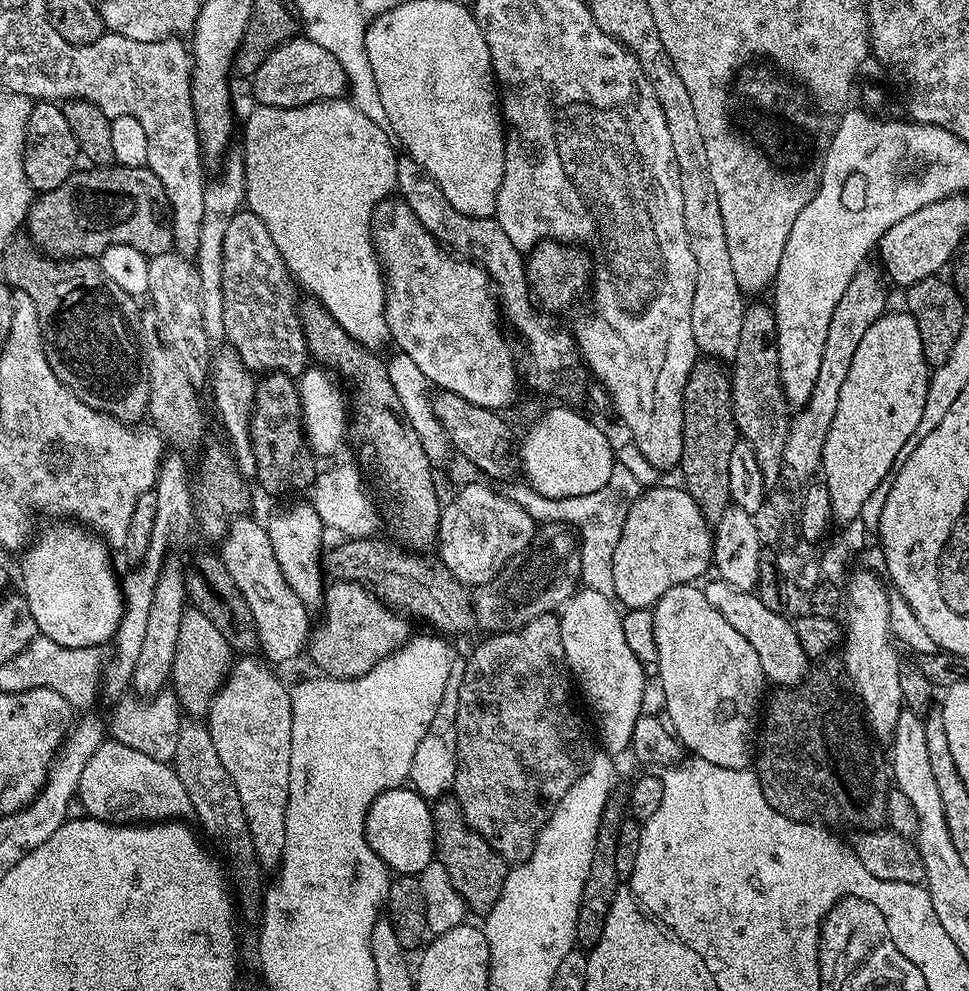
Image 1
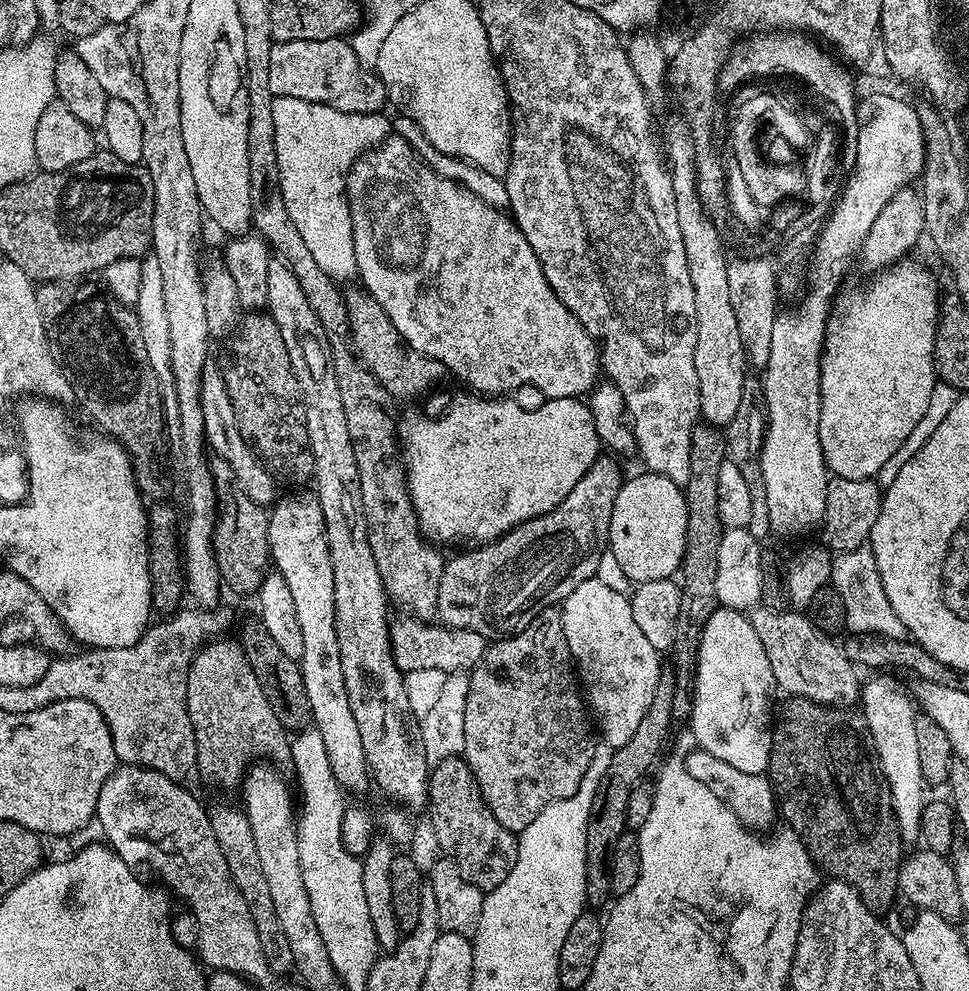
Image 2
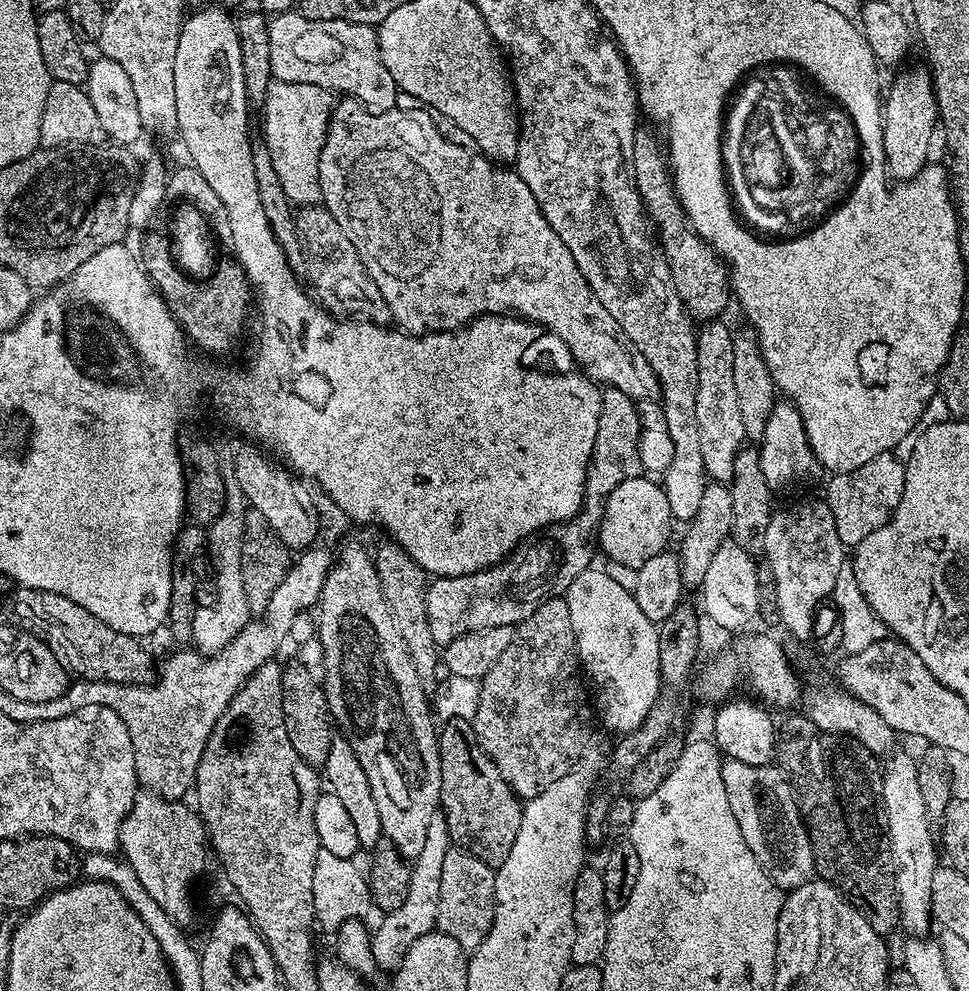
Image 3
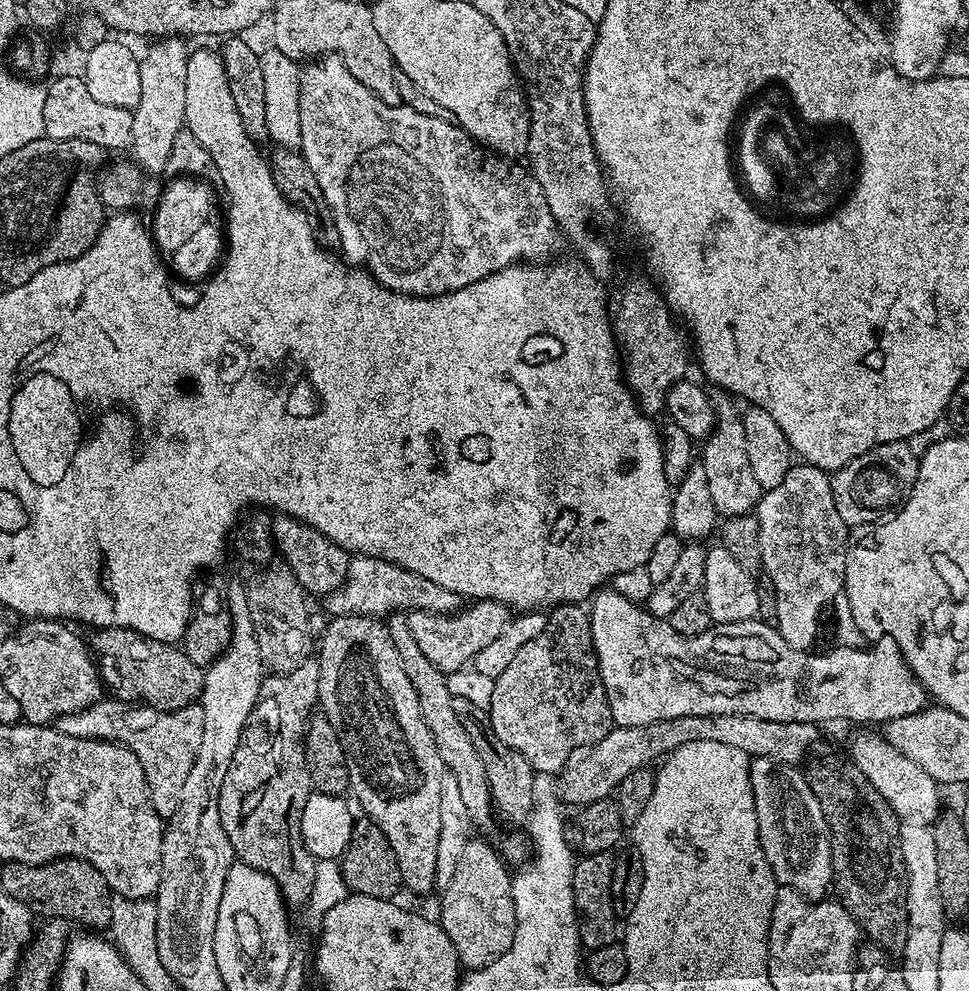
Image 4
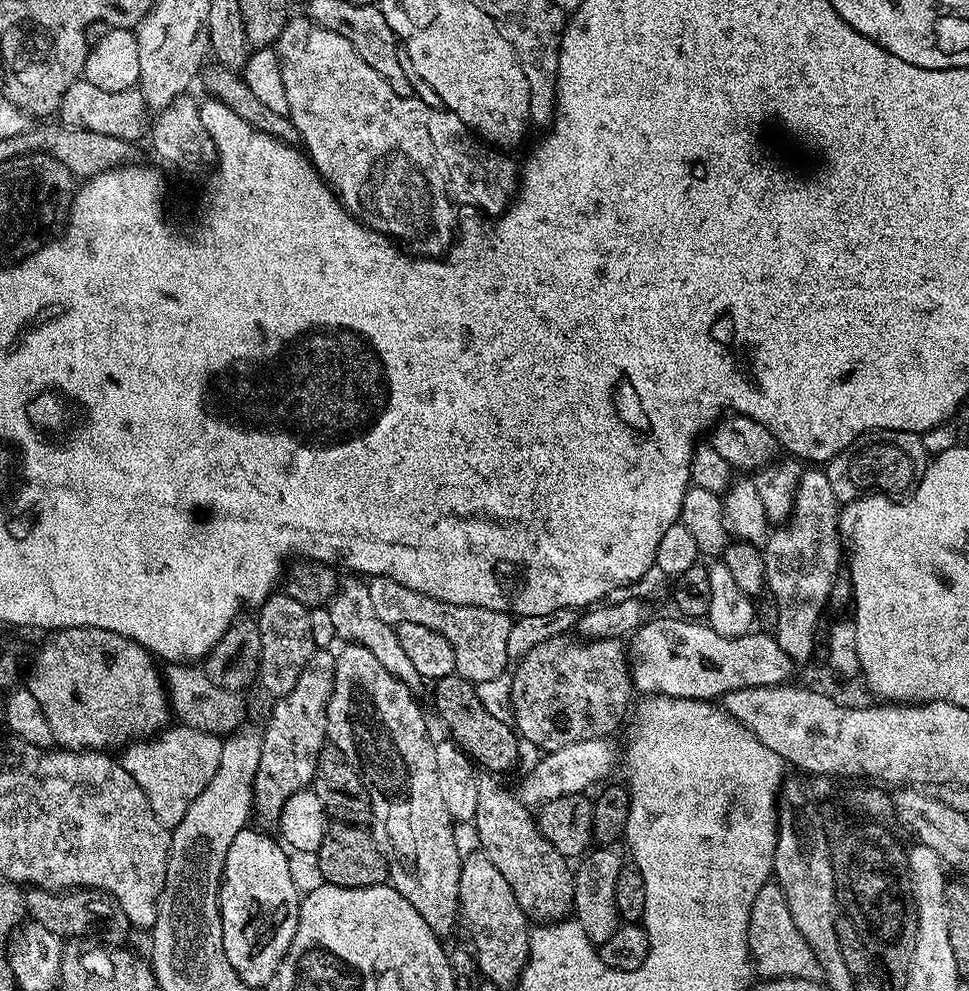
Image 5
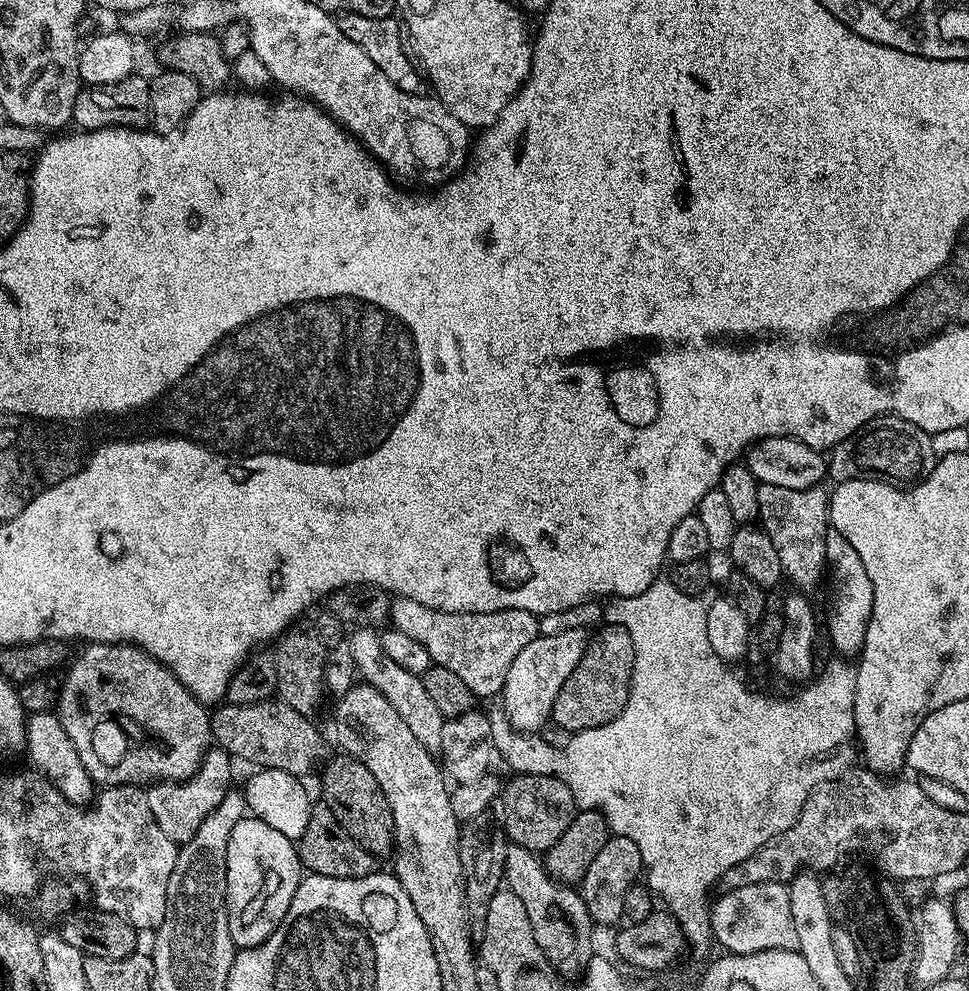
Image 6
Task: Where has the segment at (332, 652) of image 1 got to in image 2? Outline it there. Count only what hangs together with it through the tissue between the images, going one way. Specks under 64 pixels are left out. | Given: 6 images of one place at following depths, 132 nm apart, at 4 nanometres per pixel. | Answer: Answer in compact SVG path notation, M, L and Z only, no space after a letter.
M411 614L401 615L401 620L393 619L390 624L392 634L392 656L401 672L414 670L442 670L445 674L454 672L471 673L483 658L489 641L474 630L450 628L439 622L418 620Z

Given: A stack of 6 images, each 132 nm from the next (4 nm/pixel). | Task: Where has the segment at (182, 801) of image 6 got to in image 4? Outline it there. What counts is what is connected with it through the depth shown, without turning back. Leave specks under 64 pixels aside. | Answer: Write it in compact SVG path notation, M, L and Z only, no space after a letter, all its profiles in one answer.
M101 698L98 703L83 708L80 712L60 716L54 722L54 727L62 734L70 734L70 738L86 738L87 740L110 740L129 748L142 762L142 770L146 774L150 802L154 810L162 818L170 817L178 810L178 798L182 798L182 786L190 775L190 766L198 758L198 746L202 746L202 730L204 729L204 710L199 703L186 706L182 710L160 712L156 708L133 706L115 698Z

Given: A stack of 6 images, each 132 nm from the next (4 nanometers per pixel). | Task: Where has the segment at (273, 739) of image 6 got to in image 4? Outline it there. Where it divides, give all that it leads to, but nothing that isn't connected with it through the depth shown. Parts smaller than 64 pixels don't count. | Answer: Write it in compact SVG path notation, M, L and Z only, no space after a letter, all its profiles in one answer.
M98 628L91 633L90 651L103 687L113 697L133 706L156 708L160 712L182 710L197 703L204 692L205 669L186 658L183 647L155 640L129 628Z

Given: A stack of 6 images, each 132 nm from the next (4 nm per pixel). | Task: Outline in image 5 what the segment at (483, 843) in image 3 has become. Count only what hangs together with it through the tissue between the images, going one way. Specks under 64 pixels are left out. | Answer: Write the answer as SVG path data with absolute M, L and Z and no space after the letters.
M453 674L435 681L432 700L436 703L436 712L442 723L448 727L447 735L465 752L481 769L492 774L501 774L516 764L520 756L522 741L507 720L494 718L476 693L476 685L465 680L459 674Z

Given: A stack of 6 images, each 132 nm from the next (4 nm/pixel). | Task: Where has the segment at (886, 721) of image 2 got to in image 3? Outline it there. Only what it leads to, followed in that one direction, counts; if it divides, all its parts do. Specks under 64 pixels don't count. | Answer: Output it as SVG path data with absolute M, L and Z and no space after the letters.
M896 750L887 757L888 765L883 765L882 775L878 780L880 795L884 801L884 817L888 823L888 837L892 847L892 860L896 863L896 892L900 895L900 928L908 931L912 938L925 935L928 924L933 923L932 898L930 896L930 882L934 882L934 874L938 867L938 844L934 839L934 826L926 818L926 802L922 802L922 794L918 791L917 757L908 752Z

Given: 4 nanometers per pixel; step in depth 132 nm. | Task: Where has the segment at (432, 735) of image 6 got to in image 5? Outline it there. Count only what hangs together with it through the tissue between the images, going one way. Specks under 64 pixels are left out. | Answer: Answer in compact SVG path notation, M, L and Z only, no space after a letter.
M360 578L348 579L352 580L341 579L339 581L336 591L332 594L332 599L326 605L326 613L328 612L328 620L332 623L333 630L341 636L341 641L366 646L366 650L370 650L370 654L374 654L374 658L378 658L378 662L382 662L382 666L386 666L386 670L390 670L390 674L397 676L408 688L419 689L418 686L421 687L422 681L418 670L414 670L410 658L399 645L395 627L382 622L382 618L378 618L378 613L370 602L370 590L367 583Z

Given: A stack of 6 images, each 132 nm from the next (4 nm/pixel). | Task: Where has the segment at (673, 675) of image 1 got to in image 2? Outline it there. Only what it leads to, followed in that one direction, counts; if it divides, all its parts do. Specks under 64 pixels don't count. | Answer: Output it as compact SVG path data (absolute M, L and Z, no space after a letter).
M723 606L705 622L700 633L700 644L697 648L696 680L692 696L692 714L688 726L691 726L697 747L722 762L729 763L744 774L763 775L769 764L772 749L772 729L774 727L774 704L776 679L770 658L754 631L751 619L740 611Z

